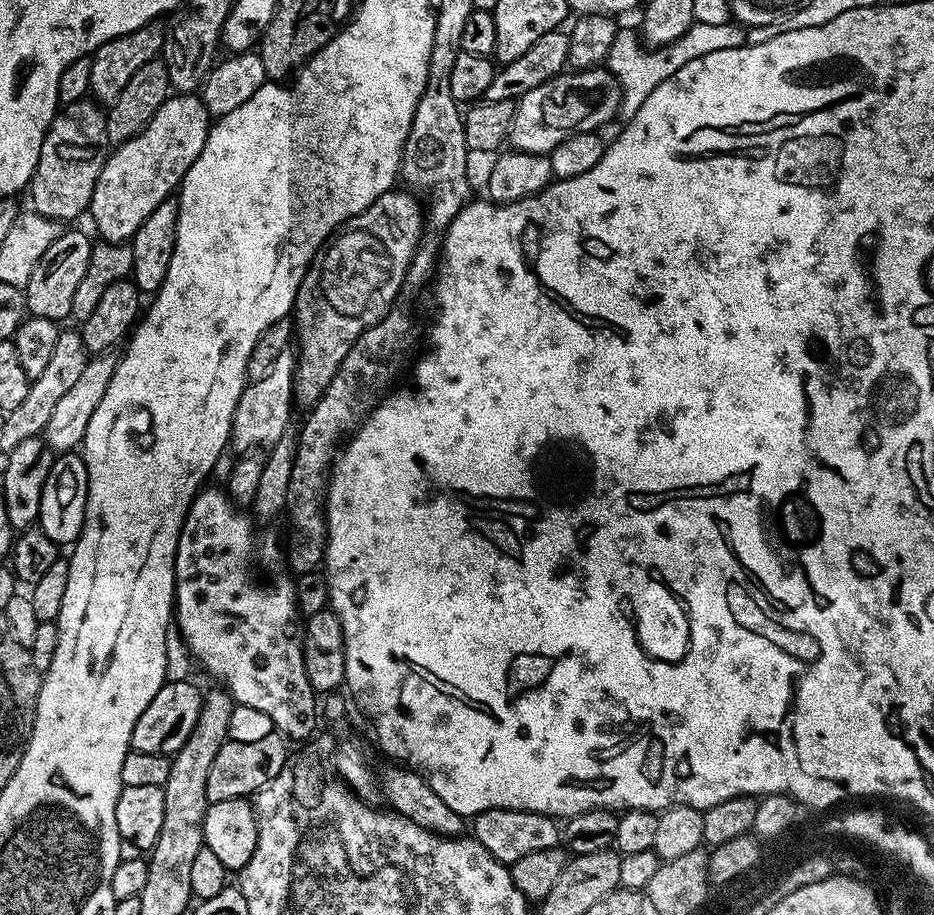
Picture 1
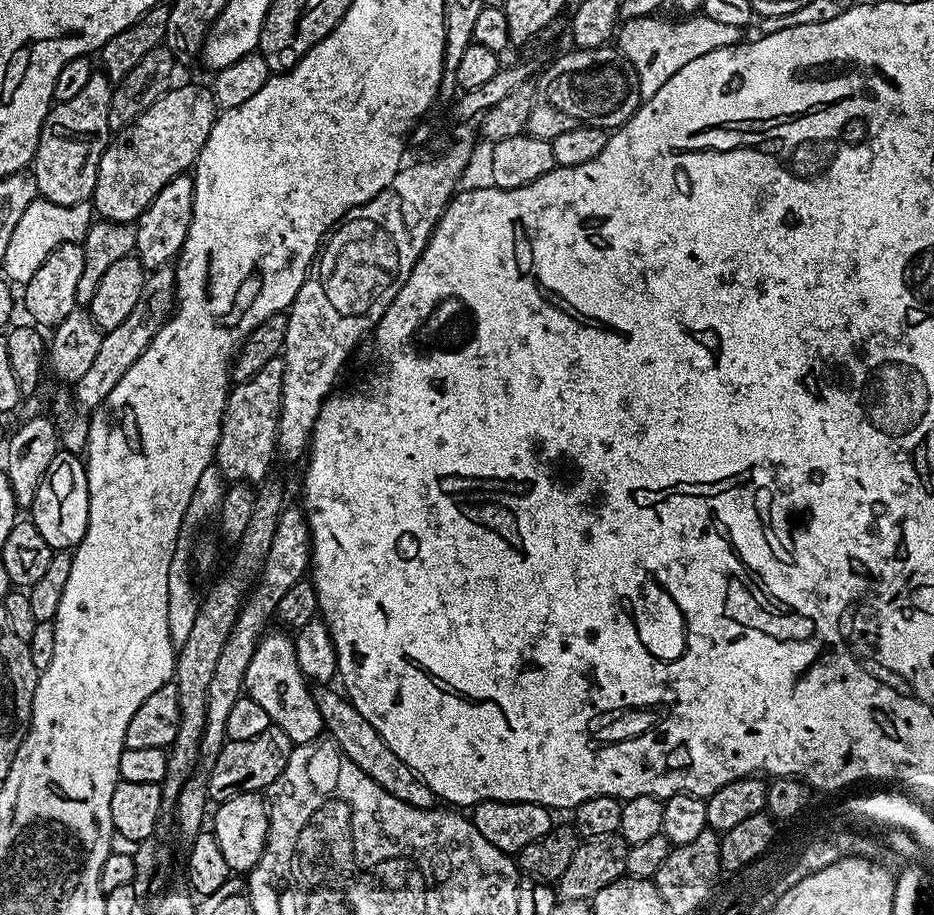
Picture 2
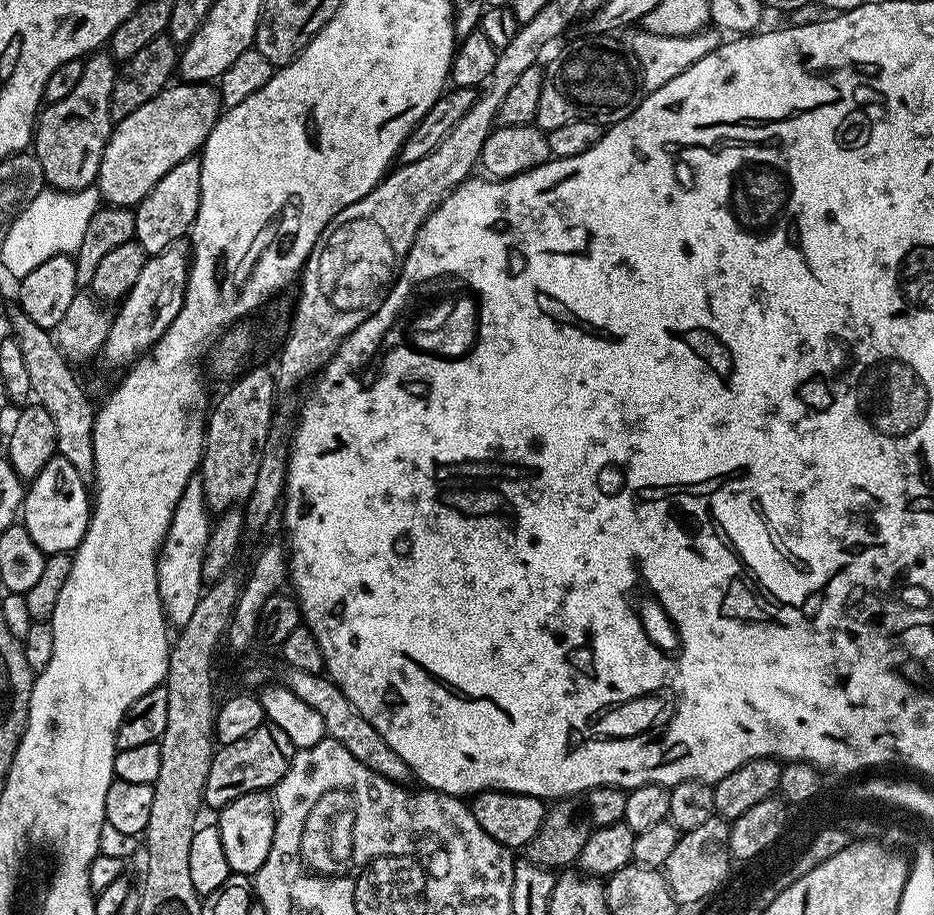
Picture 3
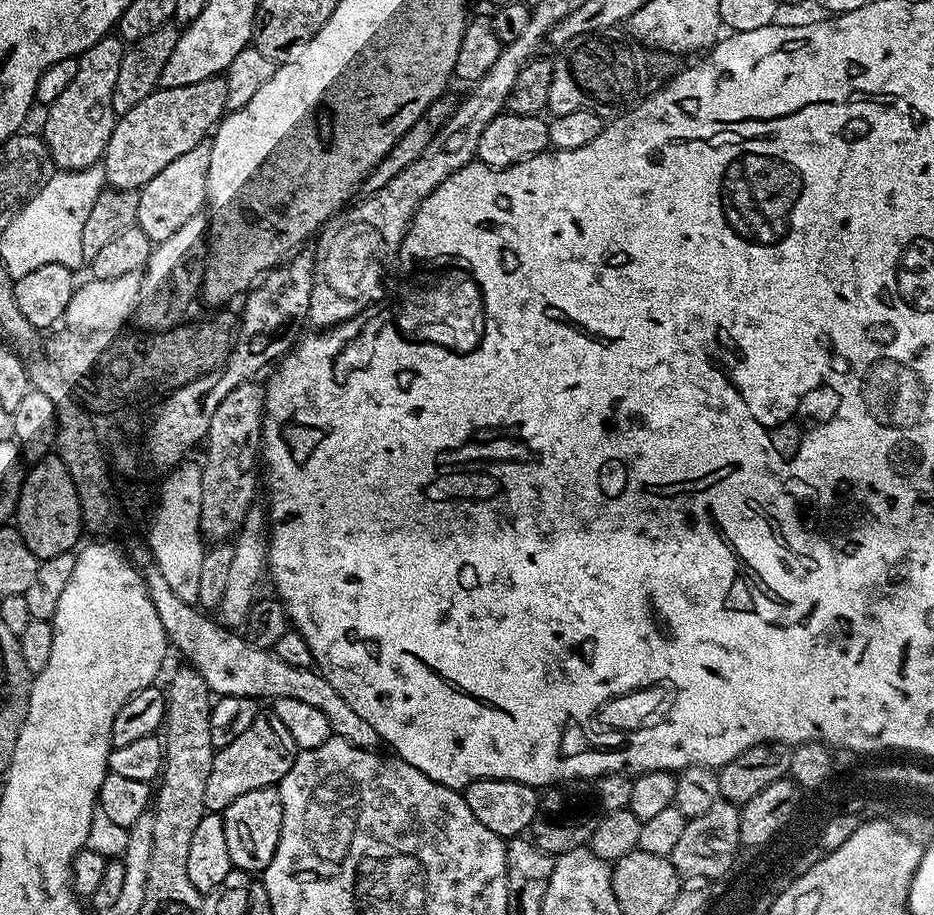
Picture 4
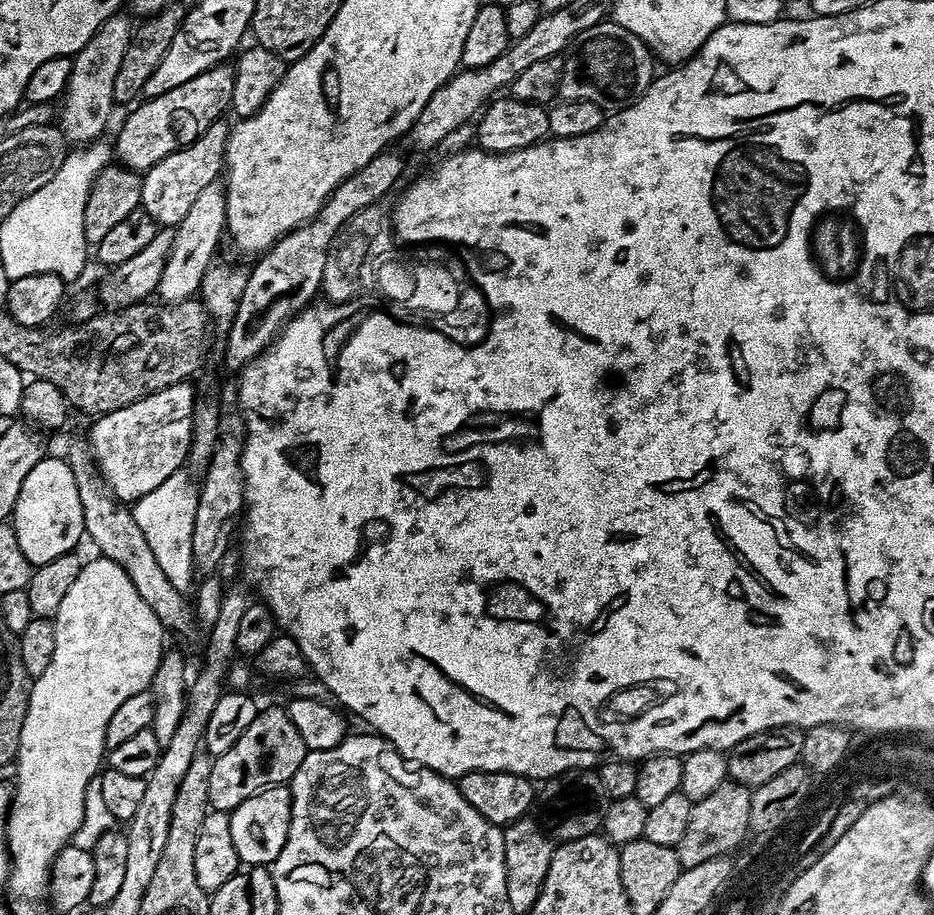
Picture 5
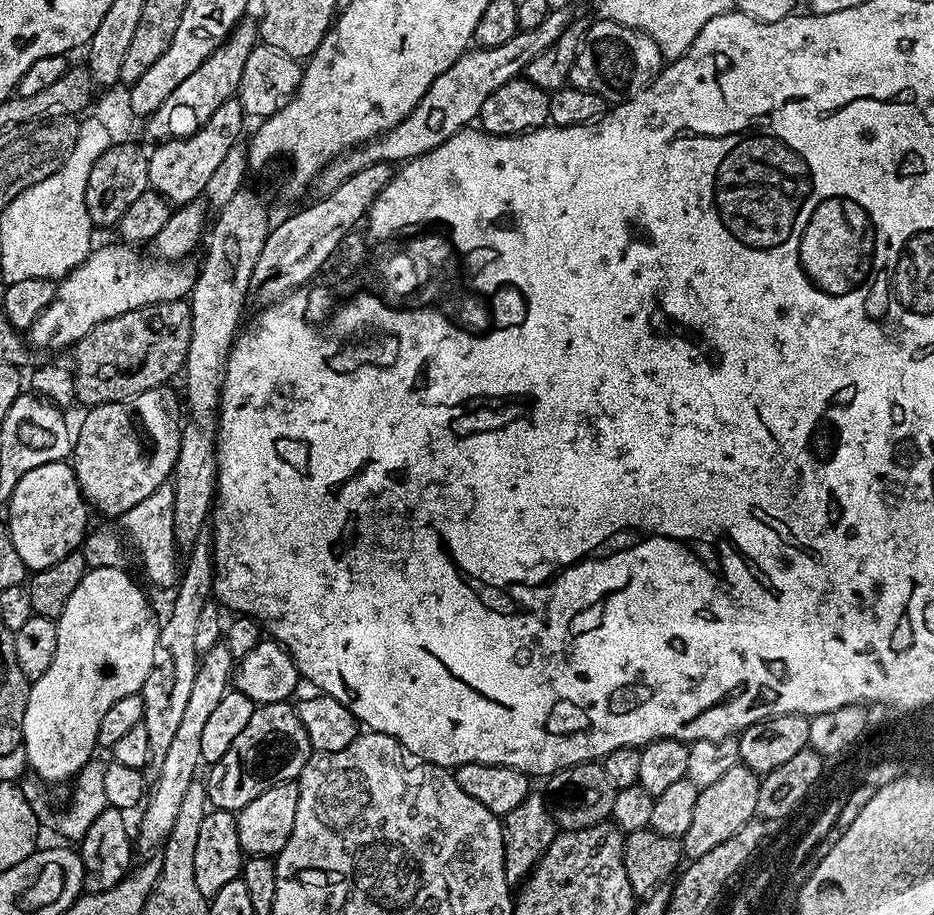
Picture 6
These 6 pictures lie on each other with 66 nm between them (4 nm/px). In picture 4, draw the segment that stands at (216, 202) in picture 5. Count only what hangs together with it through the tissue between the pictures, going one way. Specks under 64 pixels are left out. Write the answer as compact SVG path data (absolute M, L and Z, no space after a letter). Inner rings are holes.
M203 211L194 214L182 226L182 230L170 234L170 238L159 241L148 256L148 263L142 269L140 278L140 297L134 311L134 324L137 329L148 332L163 332L175 328L185 319L184 311L192 304L192 299L199 297L204 283L204 266L208 259L208 226L210 220Z

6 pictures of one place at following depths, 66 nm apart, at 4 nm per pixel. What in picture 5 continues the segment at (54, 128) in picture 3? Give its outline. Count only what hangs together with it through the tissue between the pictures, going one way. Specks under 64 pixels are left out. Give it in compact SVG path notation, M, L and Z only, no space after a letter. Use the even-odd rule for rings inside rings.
M117 14L106 18L106 22L94 30L94 38L72 57L68 87L58 104L58 127L69 145L83 146L93 138L105 135L104 127L114 109L114 78L118 70L122 70L122 57L126 54L126 46L130 46L133 31L131 15Z

